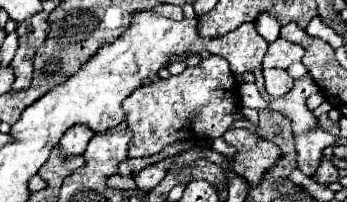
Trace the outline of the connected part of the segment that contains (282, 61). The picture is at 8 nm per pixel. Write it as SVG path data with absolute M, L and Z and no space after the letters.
M283 38L269 44L269 50L263 58L263 68L289 68L293 62L299 62L303 58L305 50L293 42L287 42Z

